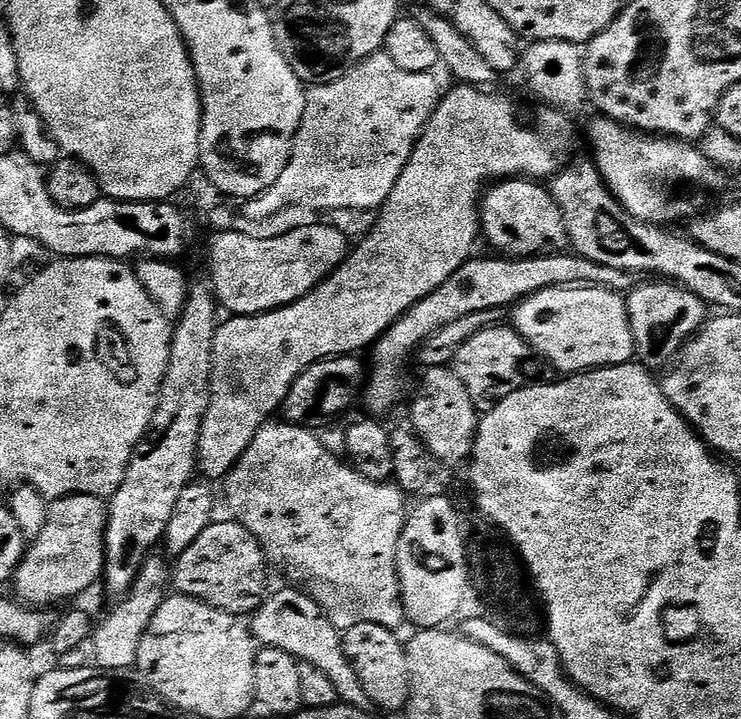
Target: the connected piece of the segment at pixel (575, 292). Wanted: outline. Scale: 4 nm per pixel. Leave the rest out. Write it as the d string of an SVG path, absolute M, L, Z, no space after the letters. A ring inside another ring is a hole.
M565 286L562 288L546 288L542 290L541 292L535 292L533 296L527 296L525 300L519 301L515 305L514 311L516 311L516 321L514 321L514 327L517 332L520 333L521 336L523 336L528 342L536 349L536 347L540 350L541 354L545 356L546 359L549 360L550 363L553 364L554 367L557 368L558 371L560 371L560 374L579 374L581 372L590 372L593 368L609 368L610 366L614 366L615 364L626 364L629 363L633 359L632 356L636 352L636 344L638 345L638 337L635 336L632 332L632 319L628 316L628 301L625 299L623 295L619 292L612 292L609 288L586 288L583 286Z

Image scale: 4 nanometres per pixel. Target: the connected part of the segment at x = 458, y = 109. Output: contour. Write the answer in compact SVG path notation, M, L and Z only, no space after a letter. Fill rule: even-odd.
M460 84L443 93L440 98L440 103L437 104L432 112L431 118L428 120L428 125L424 127L424 132L420 135L420 139L416 142L416 149L410 154L410 162L406 162L406 170L402 170L402 174L398 174L398 182L394 182L394 190L390 190L390 198L386 198L386 202L379 208L376 220L376 225L368 232L368 237L361 242L360 245L353 247L349 251L347 258L340 263L339 268L332 271L331 276L327 276L321 284L304 299L289 304L286 308L276 308L273 312L263 312L257 316L237 316L231 317L229 321L224 321L217 327L214 346L214 358L212 359L212 380L211 380L211 396L210 405L206 410L206 416L203 419L202 430L199 434L198 442L198 468L201 473L205 472L207 479L216 482L216 479L227 477L232 471L232 467L242 458L242 454L246 454L246 450L250 446L250 442L258 434L258 430L263 424L269 423L273 419L272 416L280 408L280 403L287 398L292 392L292 387L296 384L296 379L303 377L307 373L310 366L314 366L314 362L325 360L331 356L351 356L353 354L363 353L365 350L371 349L376 341L384 335L384 331L391 326L399 316L404 316L418 302L422 302L422 298L426 298L430 294L434 294L434 290L438 290L438 286L442 286L442 282L446 282L453 276L456 271L464 265L467 260L473 259L476 248L476 239L481 239L481 197L486 191L487 182L506 181L509 178L531 178L533 181L544 182L556 175L569 163L568 155L572 152L572 128L568 125L568 120L563 111L548 110L552 112L544 112L540 116L540 125L537 128L527 128L524 124L519 124L516 121L516 104L508 96L503 96L500 92L492 92L496 90L485 90L480 86L470 84Z

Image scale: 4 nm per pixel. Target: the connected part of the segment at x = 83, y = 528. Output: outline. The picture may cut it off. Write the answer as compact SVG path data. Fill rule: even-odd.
M72 495L64 496L60 500L53 501L49 505L48 516L46 526L42 528L42 532L36 540L34 540L25 551L23 562L19 566L19 570L16 572L12 579L13 586L16 586L16 590L19 594L17 596L23 603L36 608L50 608L52 604L58 604L64 600L74 598L84 593L88 588L92 587L94 582L96 583L101 579L104 570L104 534L105 526L107 524L107 505L101 497L92 495Z

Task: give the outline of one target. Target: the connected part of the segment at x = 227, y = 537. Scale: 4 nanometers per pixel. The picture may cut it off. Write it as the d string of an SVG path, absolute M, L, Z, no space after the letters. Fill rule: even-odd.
M231 518L217 519L180 556L171 569L171 583L181 596L214 606L231 616L251 617L269 595L270 565L258 538Z

